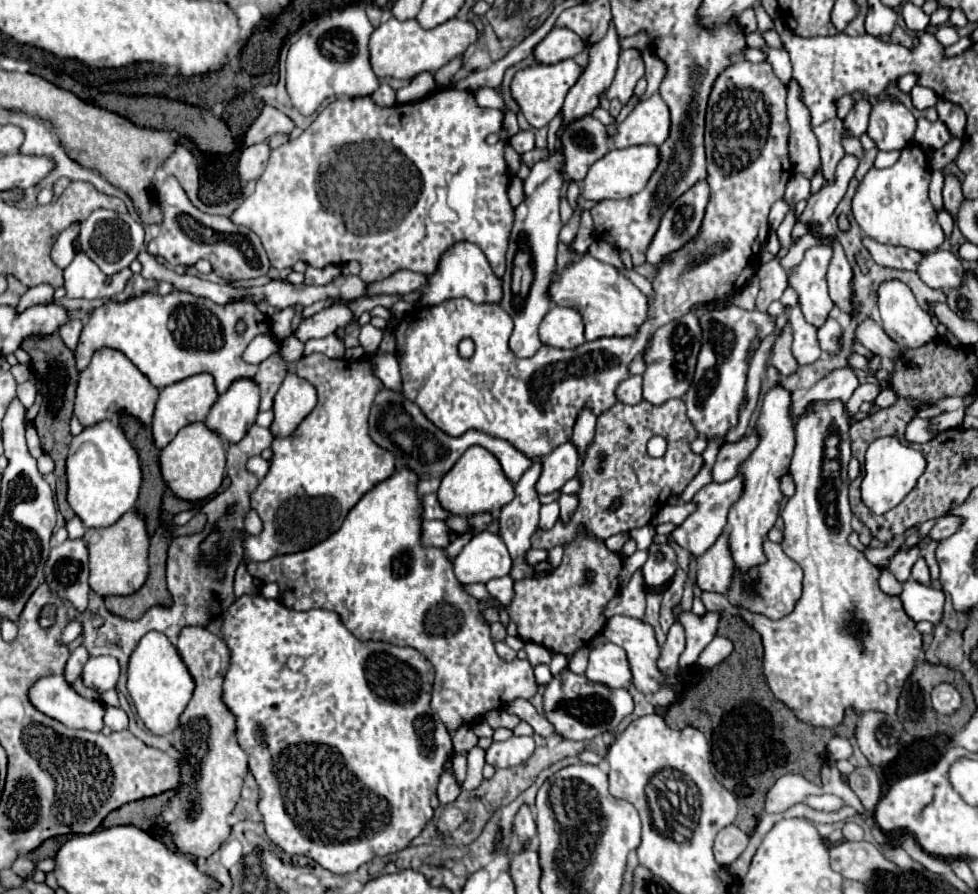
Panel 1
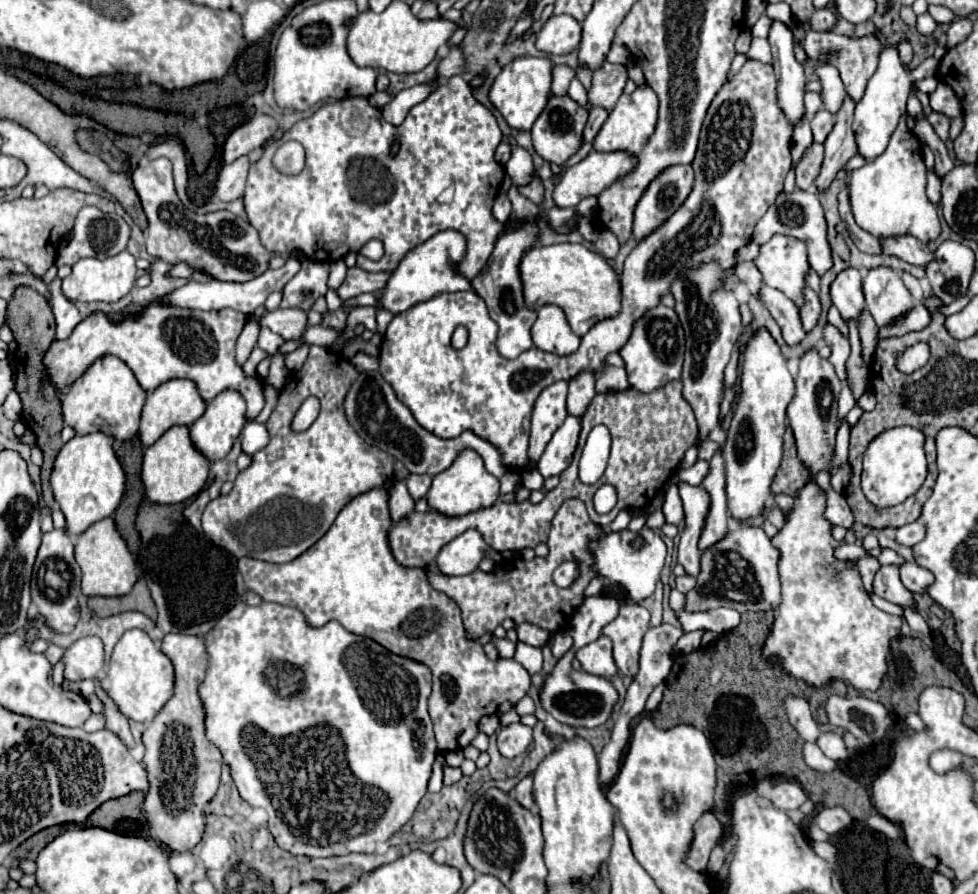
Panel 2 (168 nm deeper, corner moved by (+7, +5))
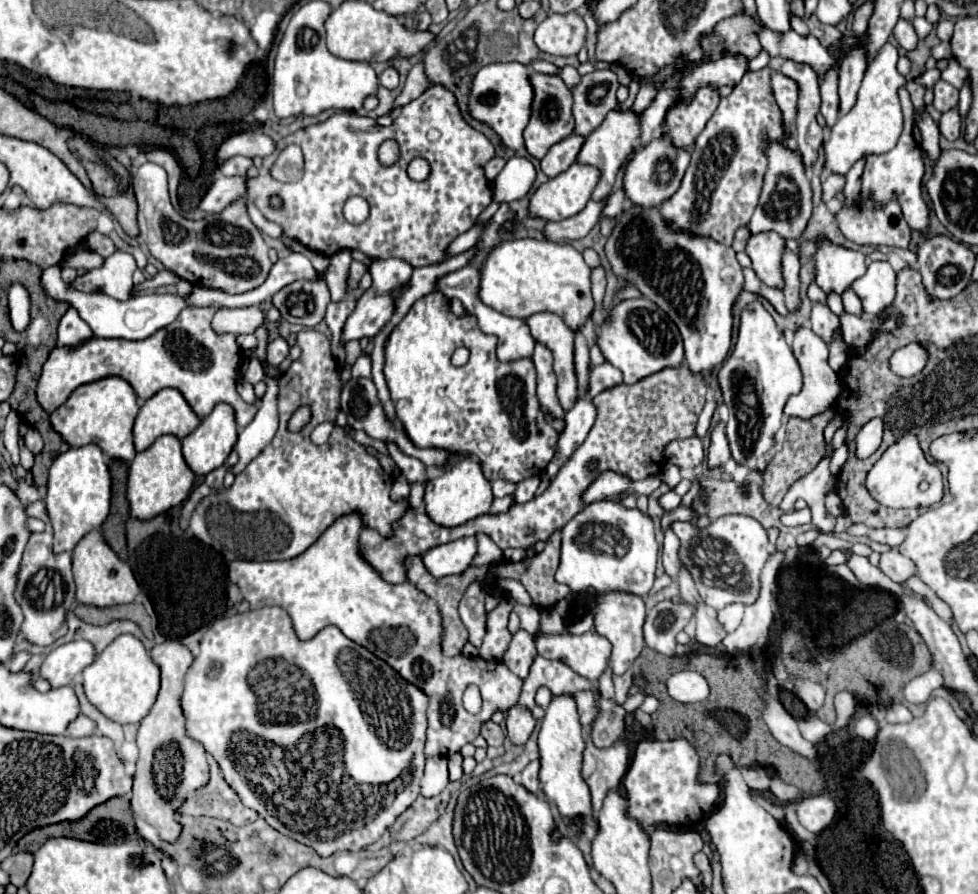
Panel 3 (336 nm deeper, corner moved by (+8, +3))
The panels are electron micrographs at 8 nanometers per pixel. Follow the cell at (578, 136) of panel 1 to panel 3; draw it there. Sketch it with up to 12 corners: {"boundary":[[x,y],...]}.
{"boundary":[[530,74],[526,150],[544,158],[574,130],[572,94],[560,76]]}

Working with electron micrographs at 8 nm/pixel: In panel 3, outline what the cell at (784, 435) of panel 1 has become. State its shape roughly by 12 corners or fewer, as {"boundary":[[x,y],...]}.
{"boundary":[[750,302],[718,372],[736,462],[774,448],[802,372]]}

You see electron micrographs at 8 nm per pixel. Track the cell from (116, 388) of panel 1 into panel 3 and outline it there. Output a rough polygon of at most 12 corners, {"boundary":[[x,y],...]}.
{"boundary":[[112,376],[76,388],[50,414],[72,448],[132,462],[140,408]]}

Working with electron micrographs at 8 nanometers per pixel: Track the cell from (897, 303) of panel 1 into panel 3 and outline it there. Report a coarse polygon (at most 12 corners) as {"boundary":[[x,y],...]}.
{"boundary":[[872,262],[852,290],[878,316],[896,294],[896,272]]}

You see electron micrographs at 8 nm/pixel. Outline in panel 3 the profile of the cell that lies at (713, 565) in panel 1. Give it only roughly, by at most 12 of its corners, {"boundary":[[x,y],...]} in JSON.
{"boundary":[[724,420],[712,430],[708,466],[722,466],[728,456]]}

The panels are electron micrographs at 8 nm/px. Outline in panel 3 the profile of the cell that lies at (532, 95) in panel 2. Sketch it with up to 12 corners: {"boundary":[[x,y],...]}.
{"boundary":[[520,62],[474,76],[468,112],[506,148],[524,146],[534,90]]}

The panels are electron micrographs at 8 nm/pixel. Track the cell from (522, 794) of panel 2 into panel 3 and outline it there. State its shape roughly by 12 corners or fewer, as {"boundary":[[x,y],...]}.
{"boundary":[[540,760],[520,772],[520,784],[530,792],[540,790]]}

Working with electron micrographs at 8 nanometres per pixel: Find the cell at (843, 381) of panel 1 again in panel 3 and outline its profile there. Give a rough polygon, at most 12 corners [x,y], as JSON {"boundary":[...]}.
{"boundary":[[812,304],[810,324],[816,334],[830,342],[840,328],[826,304]]}

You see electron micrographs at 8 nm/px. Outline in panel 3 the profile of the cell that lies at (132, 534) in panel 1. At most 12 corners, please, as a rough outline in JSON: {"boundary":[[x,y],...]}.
{"boundary":[[92,530],[72,552],[78,604],[118,606],[140,586]]}

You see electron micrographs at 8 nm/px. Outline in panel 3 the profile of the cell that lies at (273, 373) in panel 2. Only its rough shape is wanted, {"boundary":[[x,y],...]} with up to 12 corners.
{"boundary":[[288,340],[268,342],[266,360],[278,366],[288,356]]}

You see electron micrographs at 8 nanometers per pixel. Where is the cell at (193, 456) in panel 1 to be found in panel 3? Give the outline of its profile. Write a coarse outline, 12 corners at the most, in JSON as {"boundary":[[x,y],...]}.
{"boundary":[[176,436],[130,464],[130,516],[152,520],[190,494],[194,472]]}

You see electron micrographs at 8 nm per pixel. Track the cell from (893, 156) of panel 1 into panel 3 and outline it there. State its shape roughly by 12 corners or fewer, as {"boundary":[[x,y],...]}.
{"boundary":[[826,174],[822,202],[826,204],[844,188],[844,176]]}

